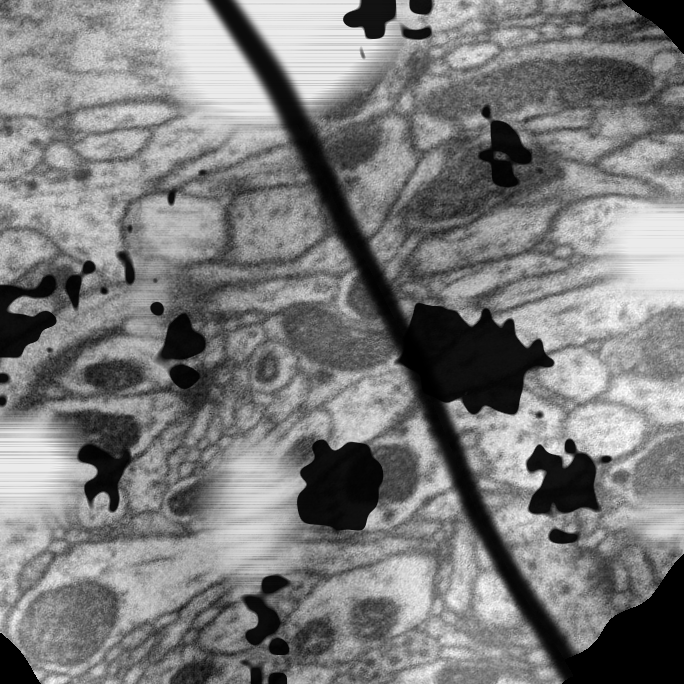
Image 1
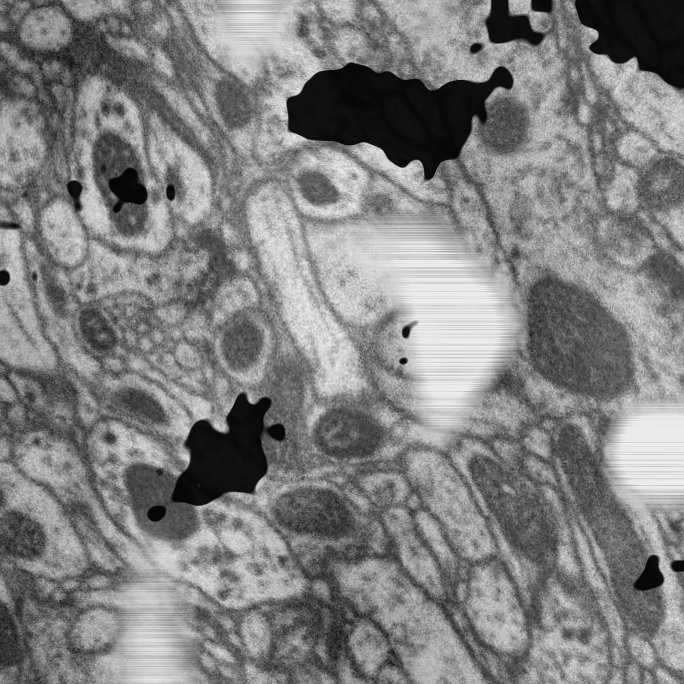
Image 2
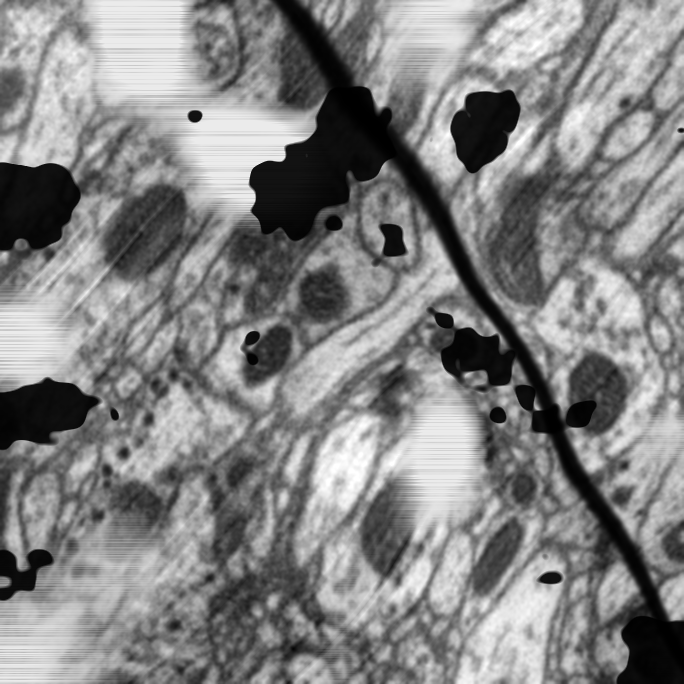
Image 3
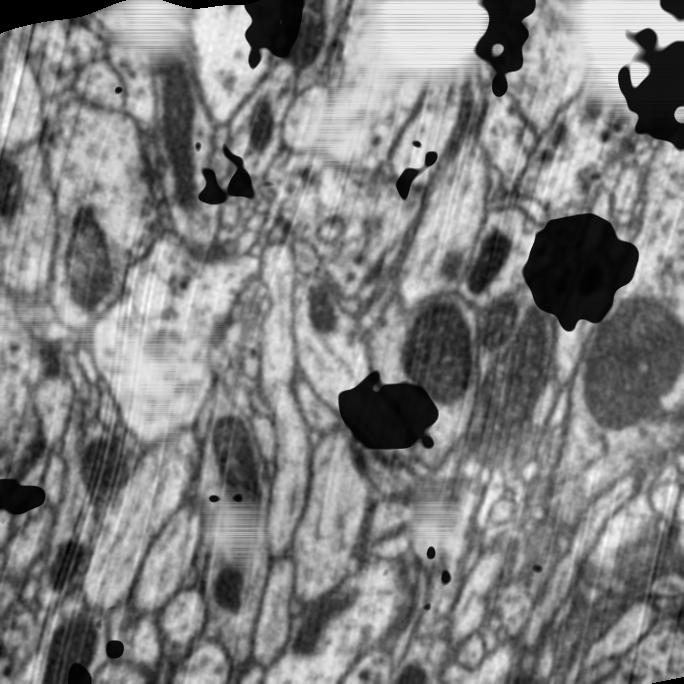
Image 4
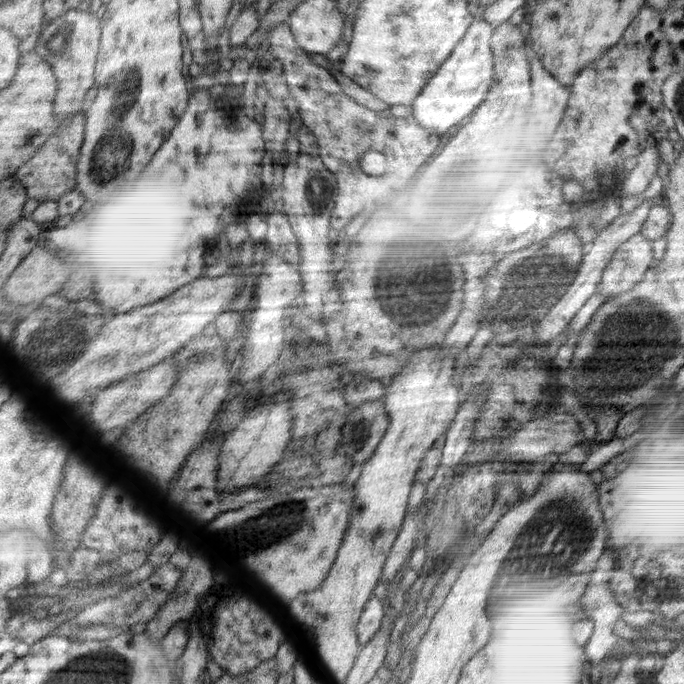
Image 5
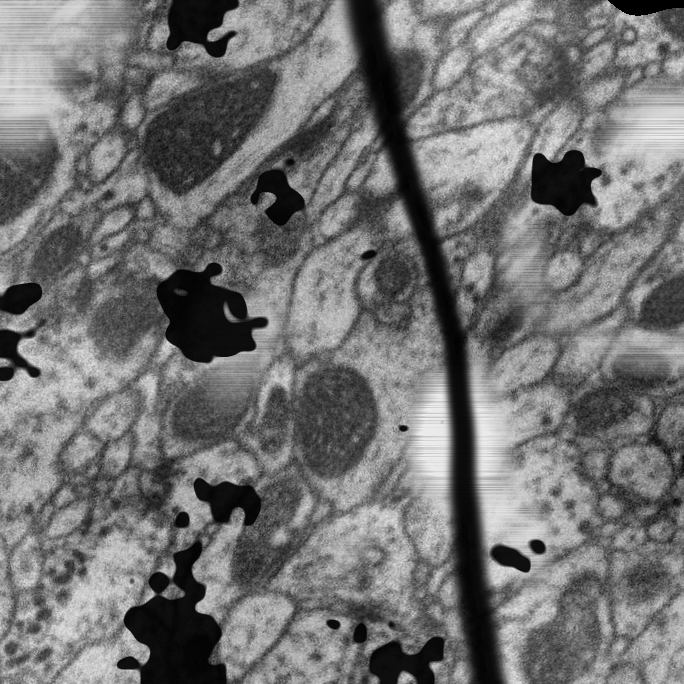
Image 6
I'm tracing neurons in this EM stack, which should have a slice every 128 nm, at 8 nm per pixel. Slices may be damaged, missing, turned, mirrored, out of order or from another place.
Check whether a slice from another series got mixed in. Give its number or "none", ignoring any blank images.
none

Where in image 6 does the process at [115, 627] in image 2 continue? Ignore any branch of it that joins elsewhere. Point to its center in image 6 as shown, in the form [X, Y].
[643, 472]

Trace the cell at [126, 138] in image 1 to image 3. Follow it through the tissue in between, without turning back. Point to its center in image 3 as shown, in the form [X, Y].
[165, 341]

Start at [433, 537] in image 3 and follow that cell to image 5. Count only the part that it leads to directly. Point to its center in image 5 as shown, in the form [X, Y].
[415, 16]

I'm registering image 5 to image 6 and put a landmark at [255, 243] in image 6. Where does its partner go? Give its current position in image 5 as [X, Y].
[499, 430]

